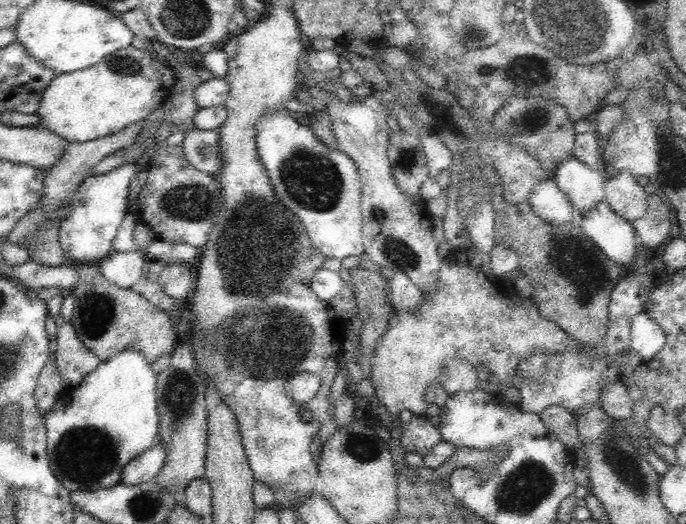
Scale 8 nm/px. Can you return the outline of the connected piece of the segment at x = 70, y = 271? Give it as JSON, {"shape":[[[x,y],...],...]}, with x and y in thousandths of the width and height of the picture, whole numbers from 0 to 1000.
{"shape":[[[41,494],[29,508],[17,510],[22,531],[42,550],[86,550],[99,553],[108,550],[114,521],[102,502],[85,508],[70,508]]]}

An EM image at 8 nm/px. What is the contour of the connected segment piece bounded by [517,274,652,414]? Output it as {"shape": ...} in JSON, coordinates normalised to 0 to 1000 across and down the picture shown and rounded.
{"shape":[[[915,523],[904,531],[895,546],[888,576],[888,615],[883,641],[869,653],[866,662],[844,653],[837,666],[822,668],[812,676],[800,676],[796,706],[784,721],[764,721],[758,733],[759,765],[754,769],[758,782],[787,790],[799,775],[819,775],[841,790],[854,775],[876,777],[878,742],[888,731],[907,725],[902,679],[915,668],[920,656],[918,624],[923,607],[940,588],[950,534],[945,523]]]}

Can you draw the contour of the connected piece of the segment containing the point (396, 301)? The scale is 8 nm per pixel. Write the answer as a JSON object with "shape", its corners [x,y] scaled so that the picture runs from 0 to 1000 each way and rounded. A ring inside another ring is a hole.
{"shape":[[[576,519],[567,534],[567,571],[576,594],[603,595],[614,586],[617,557],[606,546],[589,519]]]}

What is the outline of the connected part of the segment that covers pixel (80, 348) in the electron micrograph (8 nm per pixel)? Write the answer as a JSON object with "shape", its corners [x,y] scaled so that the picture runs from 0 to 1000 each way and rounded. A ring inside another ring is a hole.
{"shape":[[[103,613],[92,615],[82,637],[80,693],[96,740],[109,739],[147,691],[120,655]]]}

